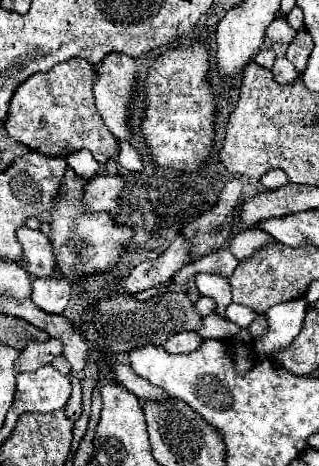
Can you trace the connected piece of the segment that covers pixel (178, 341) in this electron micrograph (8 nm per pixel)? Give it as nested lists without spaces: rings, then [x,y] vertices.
[[[178,332],[162,346],[170,354],[188,354],[188,352],[194,352],[200,344],[202,344],[202,338],[196,332]]]

